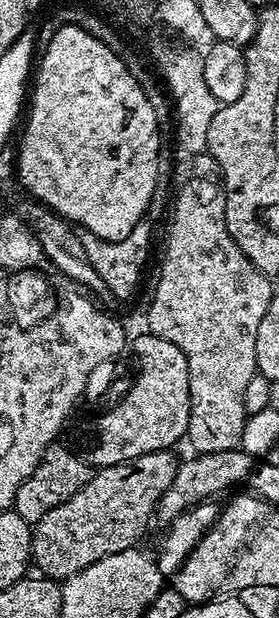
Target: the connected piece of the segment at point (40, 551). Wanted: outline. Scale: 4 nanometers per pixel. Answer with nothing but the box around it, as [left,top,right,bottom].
[31,449,178,583]

